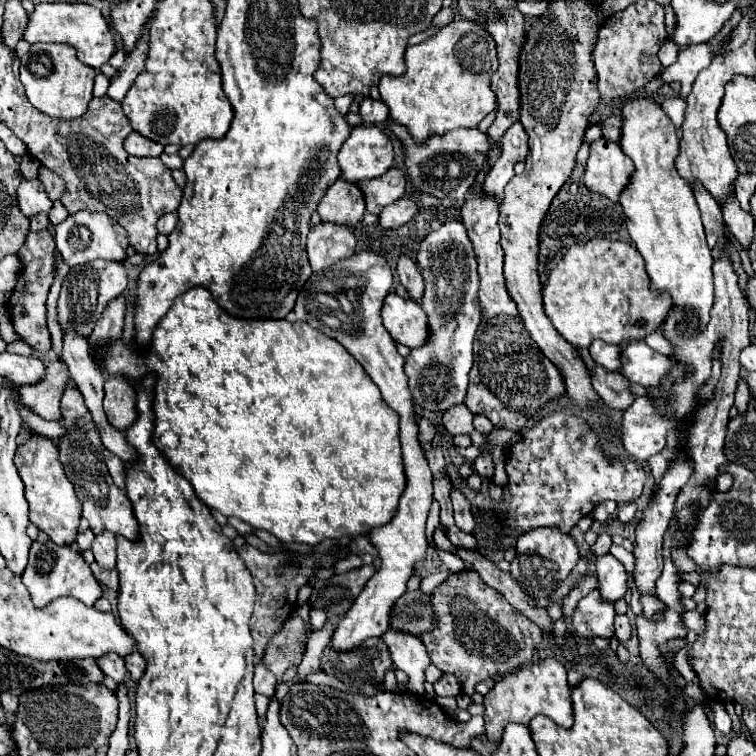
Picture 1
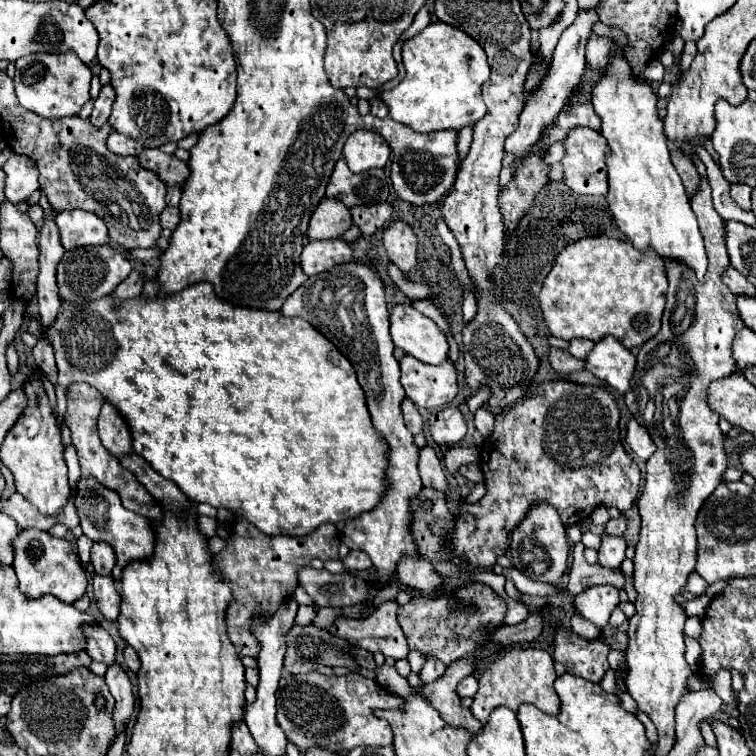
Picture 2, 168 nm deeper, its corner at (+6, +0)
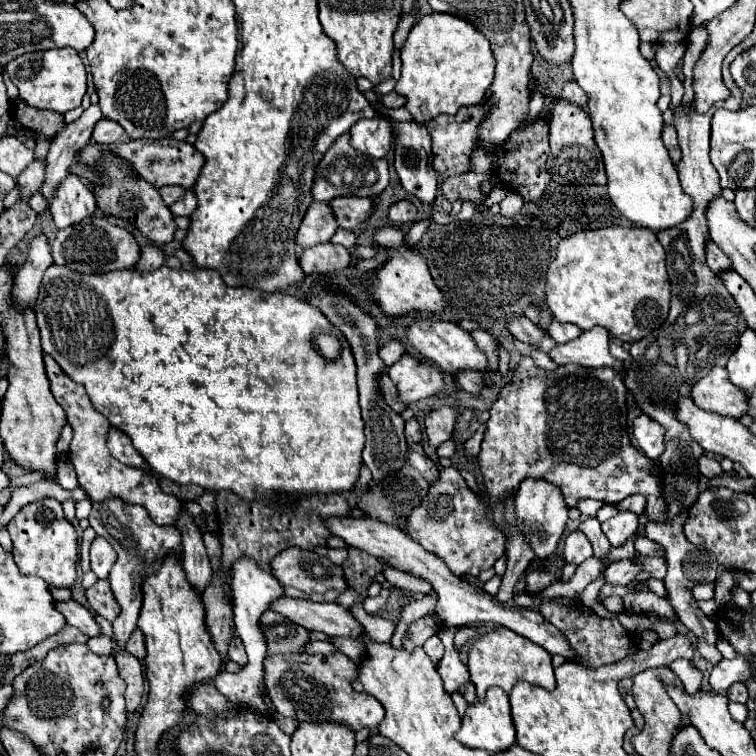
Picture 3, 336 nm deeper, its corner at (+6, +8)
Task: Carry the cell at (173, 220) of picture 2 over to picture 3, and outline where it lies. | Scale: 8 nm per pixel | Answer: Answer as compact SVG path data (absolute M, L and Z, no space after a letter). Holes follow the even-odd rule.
M186 190L184 196L180 200L176 200L176 204L172 204L170 212L174 216L190 216L194 212L194 208L196 208L196 196L192 190Z

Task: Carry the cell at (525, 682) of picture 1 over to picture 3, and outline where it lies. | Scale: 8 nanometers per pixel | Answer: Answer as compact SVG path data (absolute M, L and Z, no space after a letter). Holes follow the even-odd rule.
M500 628L496 632L484 634L470 646L468 670L470 670L470 680L474 682L476 692L478 692L478 700L484 700L486 690L492 686L498 686L504 692L510 692L516 682L530 682L530 684L546 688L546 690L556 688L550 654L544 648L540 648L538 644L518 636L516 632L512 632L508 628Z

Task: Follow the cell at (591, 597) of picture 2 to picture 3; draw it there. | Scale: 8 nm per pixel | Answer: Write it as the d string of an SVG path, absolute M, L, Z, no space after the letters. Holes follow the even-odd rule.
M620 560L620 562L610 564L604 570L604 582L612 586L626 586L634 582L638 574L640 574L640 566L632 564L632 560Z

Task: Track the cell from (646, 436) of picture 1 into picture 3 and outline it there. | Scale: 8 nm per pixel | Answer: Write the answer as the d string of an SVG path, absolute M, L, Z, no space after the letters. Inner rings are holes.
M646 414L634 420L634 438L648 458L658 458L664 452L664 428Z

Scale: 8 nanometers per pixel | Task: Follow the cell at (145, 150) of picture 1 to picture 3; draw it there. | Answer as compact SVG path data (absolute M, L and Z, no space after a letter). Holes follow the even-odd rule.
M102 118L92 134L92 140L98 144L118 144L118 142L128 142L128 134L124 132L124 128L108 118Z

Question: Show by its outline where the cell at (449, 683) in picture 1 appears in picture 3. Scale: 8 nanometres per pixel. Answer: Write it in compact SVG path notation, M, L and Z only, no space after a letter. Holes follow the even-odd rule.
M432 636L430 640L426 640L424 652L430 656L430 660L432 660L434 664L438 664L438 662L442 660L442 654L444 654L444 646L442 646L440 638L438 638L438 636Z

